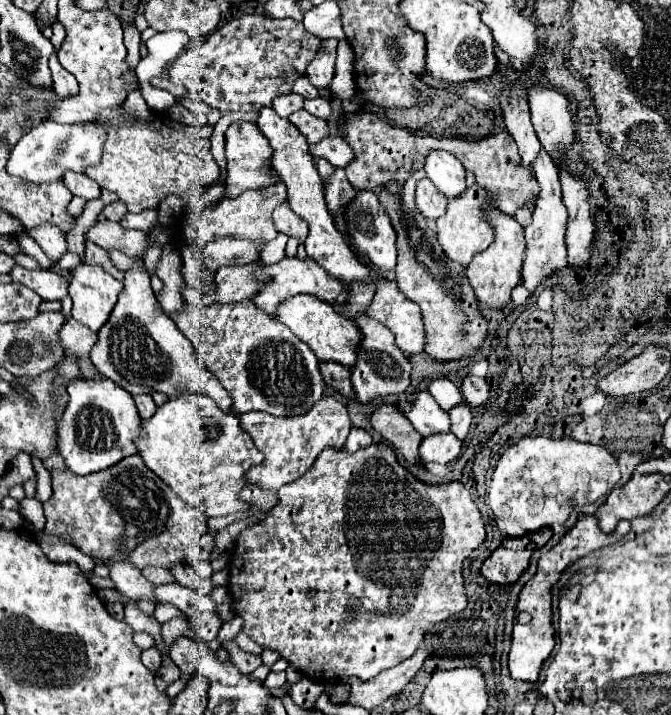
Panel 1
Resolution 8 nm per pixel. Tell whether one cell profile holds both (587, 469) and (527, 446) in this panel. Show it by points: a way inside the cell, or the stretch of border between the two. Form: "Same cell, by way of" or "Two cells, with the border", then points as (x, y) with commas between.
Same cell, by way of (558, 454)

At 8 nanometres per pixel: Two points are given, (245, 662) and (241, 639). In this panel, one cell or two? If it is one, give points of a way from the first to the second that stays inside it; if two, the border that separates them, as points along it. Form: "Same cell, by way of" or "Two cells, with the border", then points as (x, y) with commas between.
Two cells, with the border (232, 643), (235, 644), (237, 648), (240, 648), (242, 651), (253, 653), (256, 655), (261, 655)

